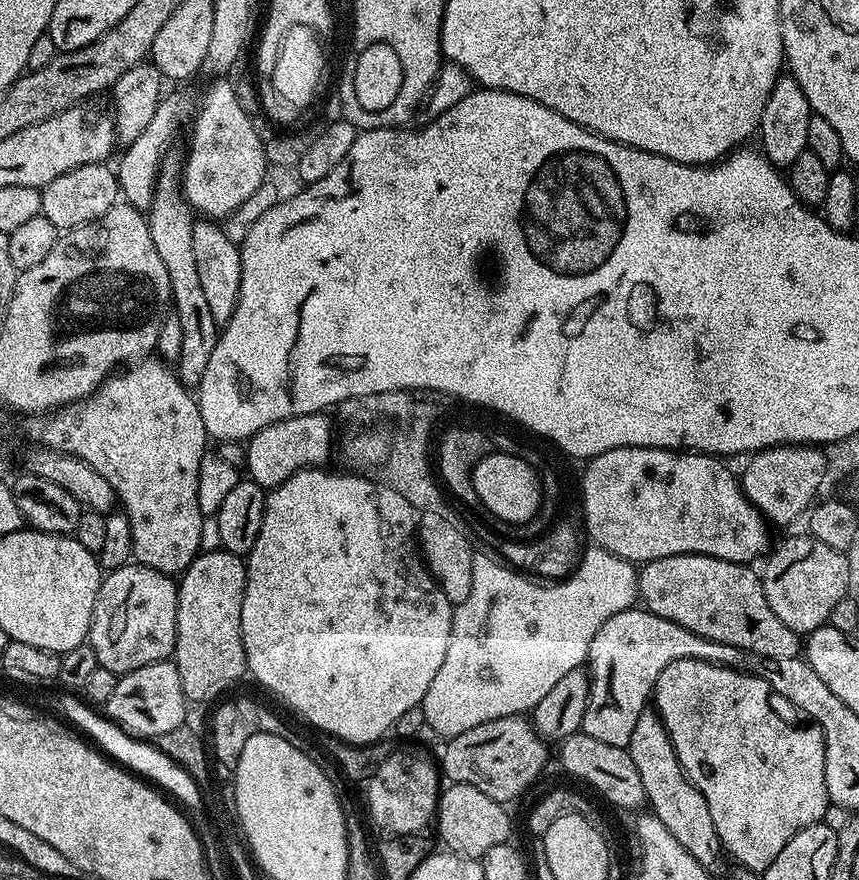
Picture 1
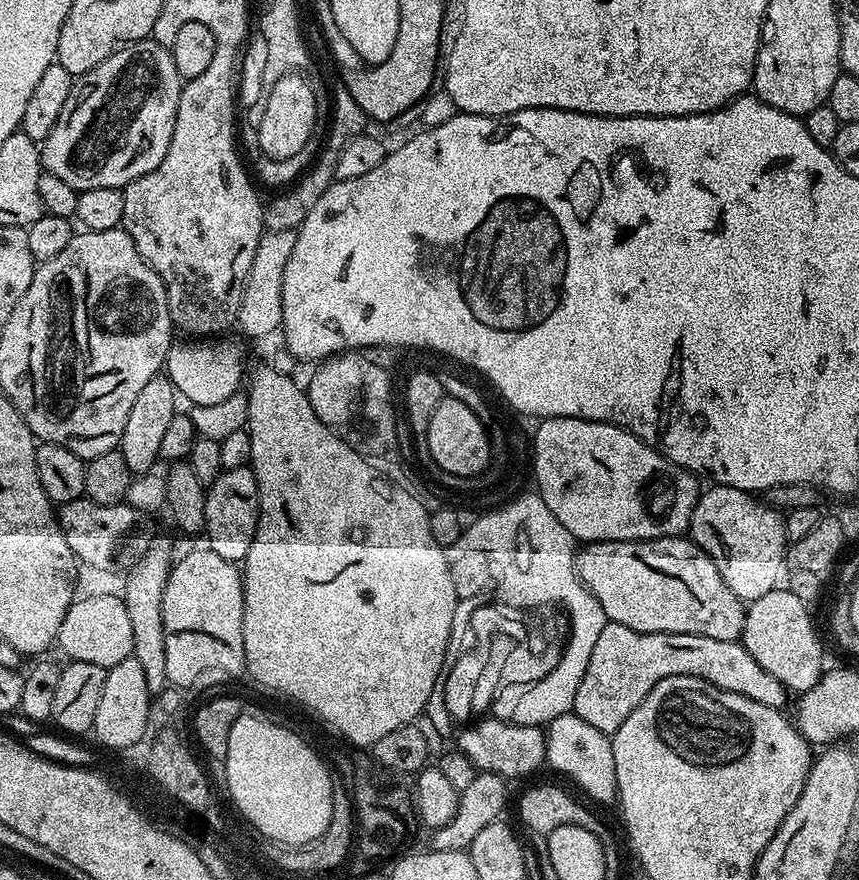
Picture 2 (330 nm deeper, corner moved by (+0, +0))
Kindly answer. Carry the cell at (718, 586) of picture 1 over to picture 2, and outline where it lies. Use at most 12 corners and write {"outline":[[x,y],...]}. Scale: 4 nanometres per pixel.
{"outline":[[691,539],[597,540],[576,575],[613,624],[743,637],[745,601]]}

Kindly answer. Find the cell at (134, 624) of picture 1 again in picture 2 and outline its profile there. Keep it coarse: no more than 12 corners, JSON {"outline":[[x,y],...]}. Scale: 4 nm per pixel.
{"outline":[[119,595],[73,599],[58,648],[109,669],[132,656]]}

